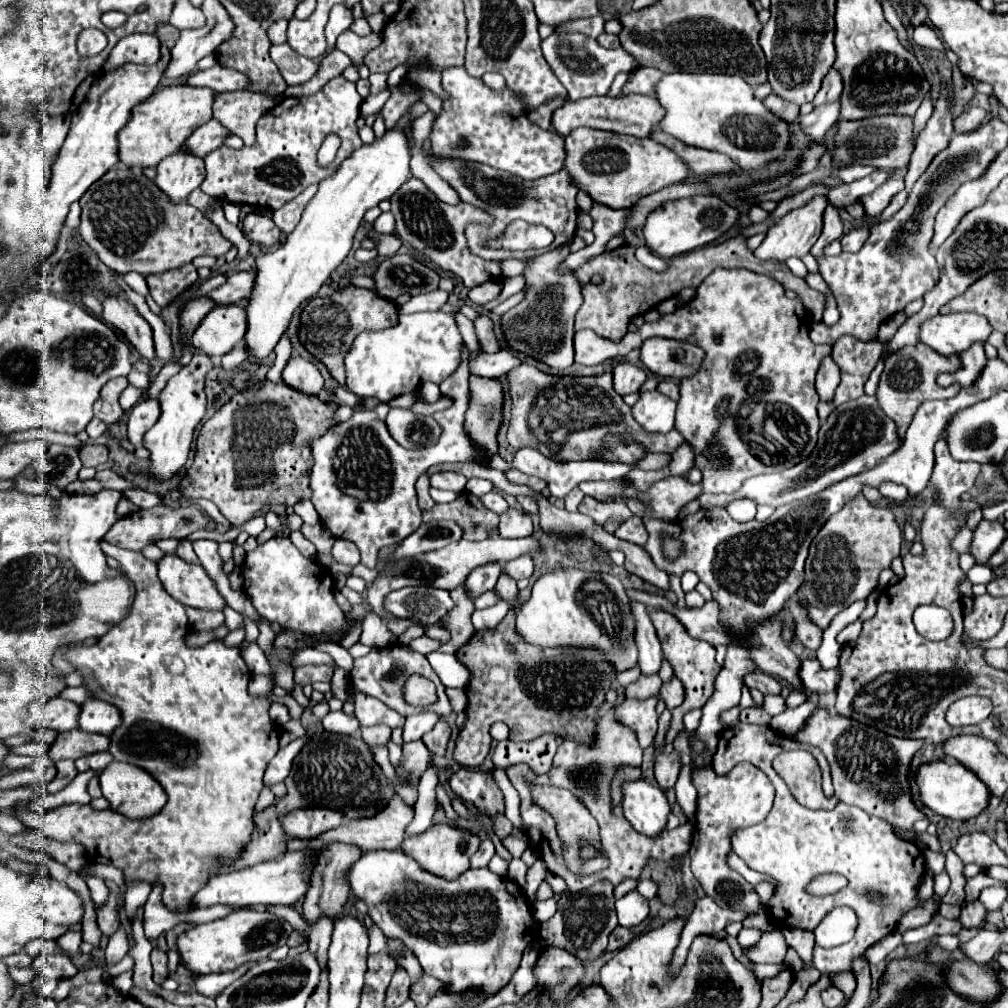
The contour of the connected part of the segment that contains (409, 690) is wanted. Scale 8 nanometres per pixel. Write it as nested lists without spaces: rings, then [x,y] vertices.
[[[411,676],[409,684],[405,684],[405,698],[415,704],[415,706],[429,706],[431,702],[435,702],[435,686],[433,682],[419,678],[419,676]]]

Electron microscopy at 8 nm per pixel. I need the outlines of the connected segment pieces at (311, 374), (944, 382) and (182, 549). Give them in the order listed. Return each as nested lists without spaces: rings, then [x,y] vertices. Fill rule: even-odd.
[[[291,356],[283,370],[283,382],[307,396],[319,396],[323,390],[323,376],[319,374],[317,366],[305,358]]]
[[[975,342],[971,344],[971,348],[967,348],[965,352],[957,354],[961,360],[961,366],[955,374],[949,375],[948,379],[940,379],[940,374],[937,376],[939,386],[949,386],[953,383],[961,384],[961,386],[969,386],[981,372],[981,368],[985,366],[985,352],[983,352],[983,342]]]
[[[179,540],[179,546],[177,546],[177,550],[175,550],[175,554],[179,556],[179,558],[183,558],[185,562],[197,562],[197,556],[195,556],[195,552],[193,552],[193,542],[191,540]]]

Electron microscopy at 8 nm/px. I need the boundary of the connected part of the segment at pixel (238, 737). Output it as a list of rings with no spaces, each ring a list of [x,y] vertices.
[[[101,542],[101,550],[107,554],[107,556],[113,556],[119,564],[121,564],[121,570],[133,580],[135,588],[137,588],[137,596],[135,596],[135,602],[133,602],[133,610],[129,616],[125,616],[121,622],[113,624],[109,628],[109,632],[105,636],[101,636],[93,646],[75,646],[75,648],[69,648],[65,652],[65,658],[77,668],[77,670],[83,670],[83,672],[91,672],[93,680],[103,688],[105,694],[109,694],[111,698],[111,704],[119,710],[121,714],[121,726],[117,726],[111,734],[109,734],[109,740],[111,740],[111,746],[109,746],[109,752],[113,754],[115,760],[119,762],[129,762],[129,764],[135,764],[143,770],[147,770],[161,786],[163,790],[167,792],[169,800],[167,804],[161,808],[161,812],[157,812],[155,816],[151,818],[143,818],[143,820],[127,820],[123,814],[115,812],[115,810],[93,810],[89,804],[87,806],[81,806],[81,804],[65,804],[65,806],[59,806],[55,810],[49,810],[43,814],[43,822],[45,822],[45,828],[43,828],[43,834],[49,836],[49,838],[55,838],[55,840],[61,840],[61,842],[79,842],[87,848],[87,860],[89,862],[109,862],[109,864],[115,864],[115,868],[123,870],[125,874],[125,880],[147,880],[147,882],[155,882],[157,878],[163,882],[165,890],[163,890],[163,904],[173,910],[173,912],[179,912],[179,910],[187,910],[187,904],[189,900],[193,898],[193,894],[205,884],[207,880],[207,872],[209,868],[215,864],[215,858],[217,856],[225,856],[225,858],[237,858],[239,852],[243,850],[243,846],[249,842],[249,836],[253,832],[253,806],[259,798],[259,792],[261,792],[261,784],[263,784],[263,772],[265,772],[265,766],[269,764],[269,760],[277,754],[277,744],[279,744],[279,738],[283,734],[283,730],[271,722],[267,710],[269,710],[269,700],[251,700],[251,696],[247,694],[247,682],[249,682],[249,668],[245,666],[243,658],[241,656],[241,650],[239,648],[227,648],[223,644],[223,640],[211,640],[209,644],[201,646],[201,648],[195,648],[191,650],[187,644],[185,644],[185,636],[189,632],[189,622],[187,622],[187,616],[185,616],[185,606],[183,604],[177,604],[177,600],[173,600],[161,580],[157,578],[157,564],[151,562],[151,560],[145,560],[141,556],[141,552],[129,552],[129,550],[123,550],[123,548],[117,548],[117,546],[111,546],[107,542]]]

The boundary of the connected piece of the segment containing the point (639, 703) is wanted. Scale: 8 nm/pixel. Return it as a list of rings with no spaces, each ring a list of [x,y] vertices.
[[[649,696],[645,700],[627,698],[615,712],[617,720],[627,724],[637,732],[641,748],[647,748],[653,744],[653,738],[657,734],[657,712],[655,706],[659,702],[659,696]]]

